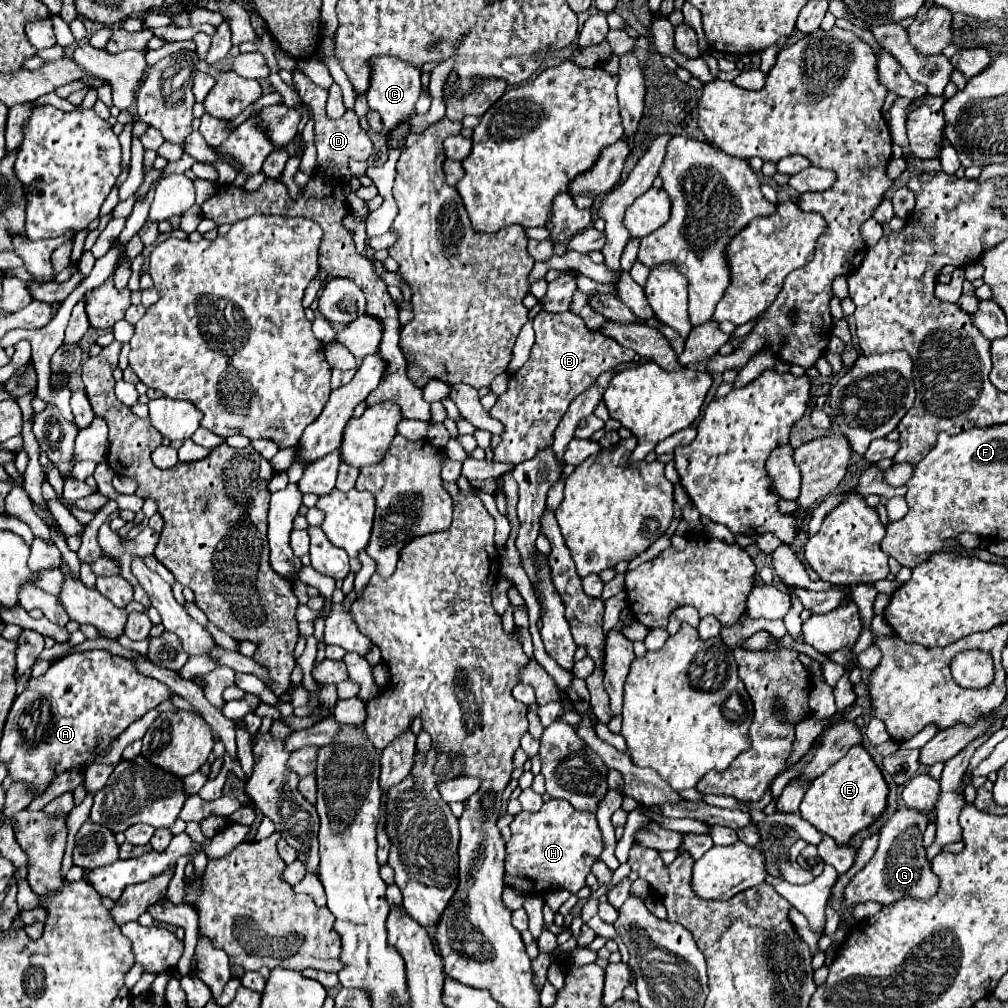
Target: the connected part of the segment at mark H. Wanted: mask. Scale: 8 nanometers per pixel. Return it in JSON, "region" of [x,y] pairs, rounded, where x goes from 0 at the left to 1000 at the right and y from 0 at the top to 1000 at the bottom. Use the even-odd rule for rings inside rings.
{"region":[[[546,792],[540,796],[540,800],[534,806],[514,806],[506,817],[506,823],[508,823],[508,831],[502,837],[504,849],[502,849],[500,875],[522,887],[542,885],[548,881],[560,881],[560,883],[565,883],[567,887],[571,887],[579,879],[579,873],[585,865],[589,851],[593,851],[599,841],[597,825],[591,815],[591,810],[585,806],[575,806],[575,804],[567,802],[567,798],[562,794]]]}

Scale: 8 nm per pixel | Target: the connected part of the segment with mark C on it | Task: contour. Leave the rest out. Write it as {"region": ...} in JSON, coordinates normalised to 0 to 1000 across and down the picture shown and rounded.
{"region":[[[371,58],[371,77],[367,81],[367,89],[363,93],[365,105],[367,109],[373,109],[379,115],[379,131],[377,135],[381,139],[385,139],[387,131],[399,123],[405,121],[407,115],[413,109],[413,101],[417,97],[417,67],[415,65],[407,65],[395,58]]]}

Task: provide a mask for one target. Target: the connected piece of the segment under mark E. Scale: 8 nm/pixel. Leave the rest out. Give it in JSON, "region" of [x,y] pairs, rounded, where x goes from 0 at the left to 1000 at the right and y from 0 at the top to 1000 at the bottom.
{"region":[[[851,738],[841,744],[841,748],[825,758],[815,770],[812,770],[796,792],[794,808],[815,827],[825,829],[833,839],[841,837],[843,831],[867,817],[881,800],[881,778],[875,764],[869,760],[861,744]]]}

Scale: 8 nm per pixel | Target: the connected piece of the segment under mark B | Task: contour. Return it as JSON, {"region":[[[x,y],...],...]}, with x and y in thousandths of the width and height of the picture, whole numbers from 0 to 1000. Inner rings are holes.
{"region":[[[538,308],[530,315],[530,329],[532,339],[528,343],[526,357],[506,371],[504,387],[494,393],[486,407],[486,413],[500,421],[498,438],[490,444],[492,458],[516,460],[526,456],[538,442],[548,438],[550,427],[563,407],[563,401],[577,391],[593,375],[593,371],[617,359],[627,359],[631,353],[627,347],[619,347],[609,335],[583,327],[577,315],[567,310],[548,312]]]}

